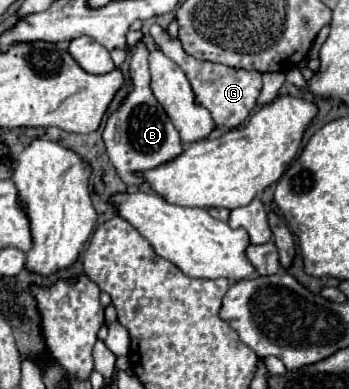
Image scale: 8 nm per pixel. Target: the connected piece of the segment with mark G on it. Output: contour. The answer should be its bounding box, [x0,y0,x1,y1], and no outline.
[151,24,261,130]

